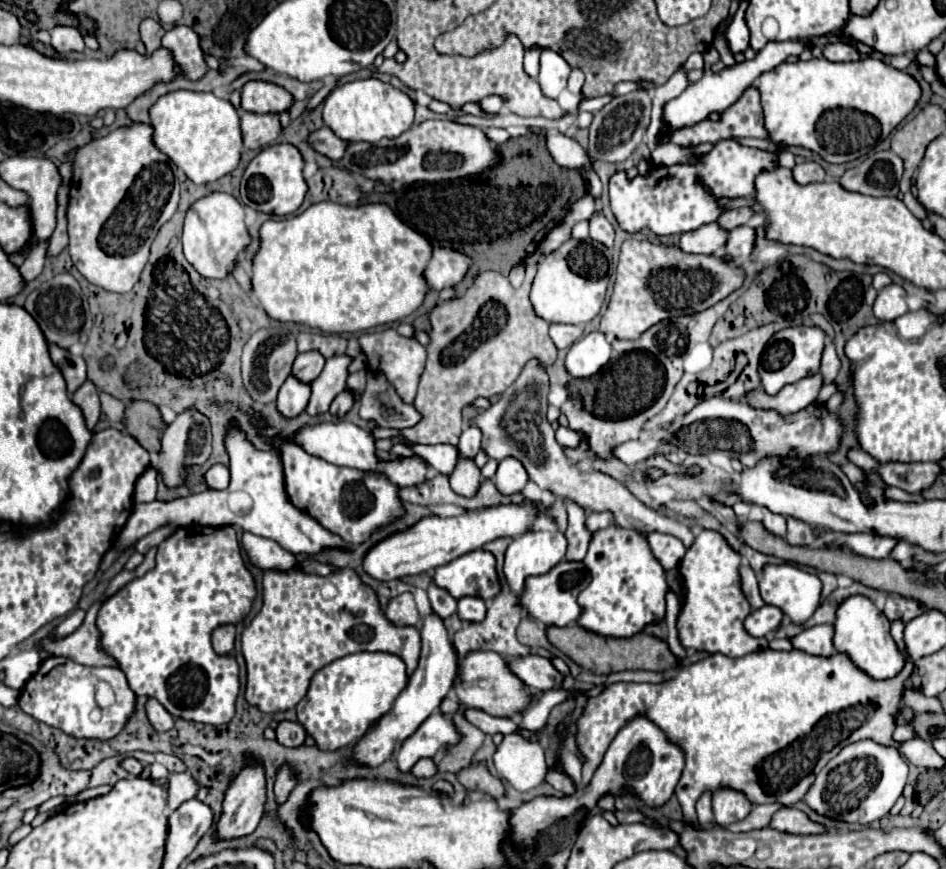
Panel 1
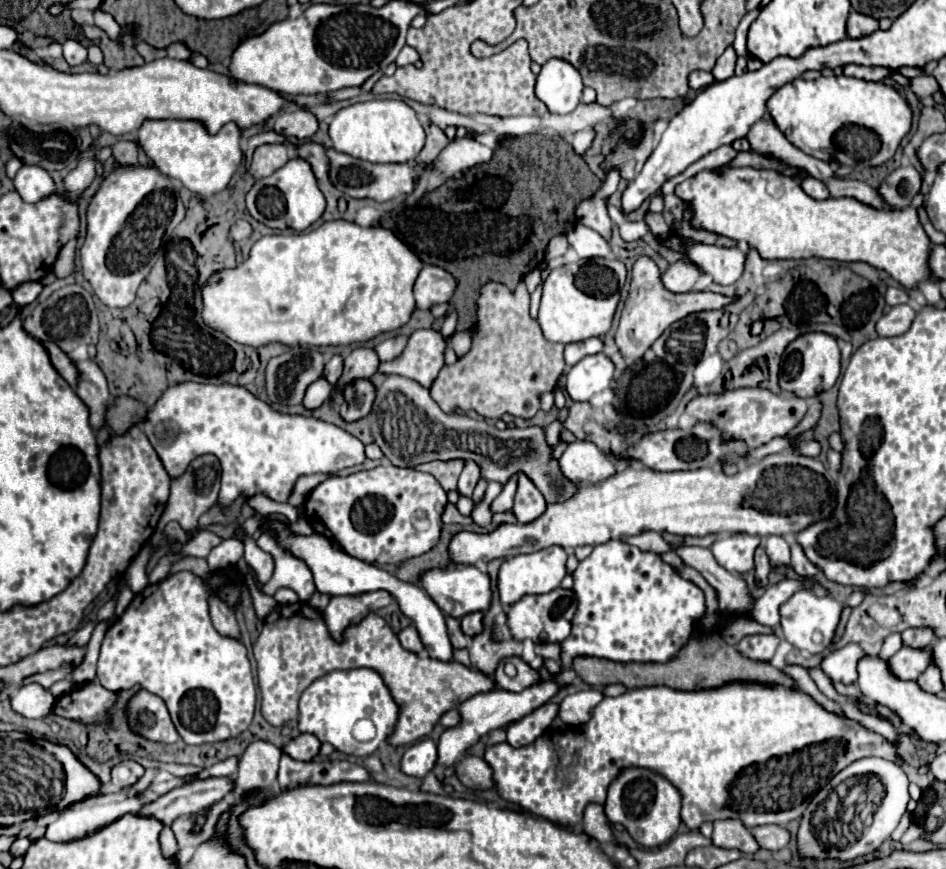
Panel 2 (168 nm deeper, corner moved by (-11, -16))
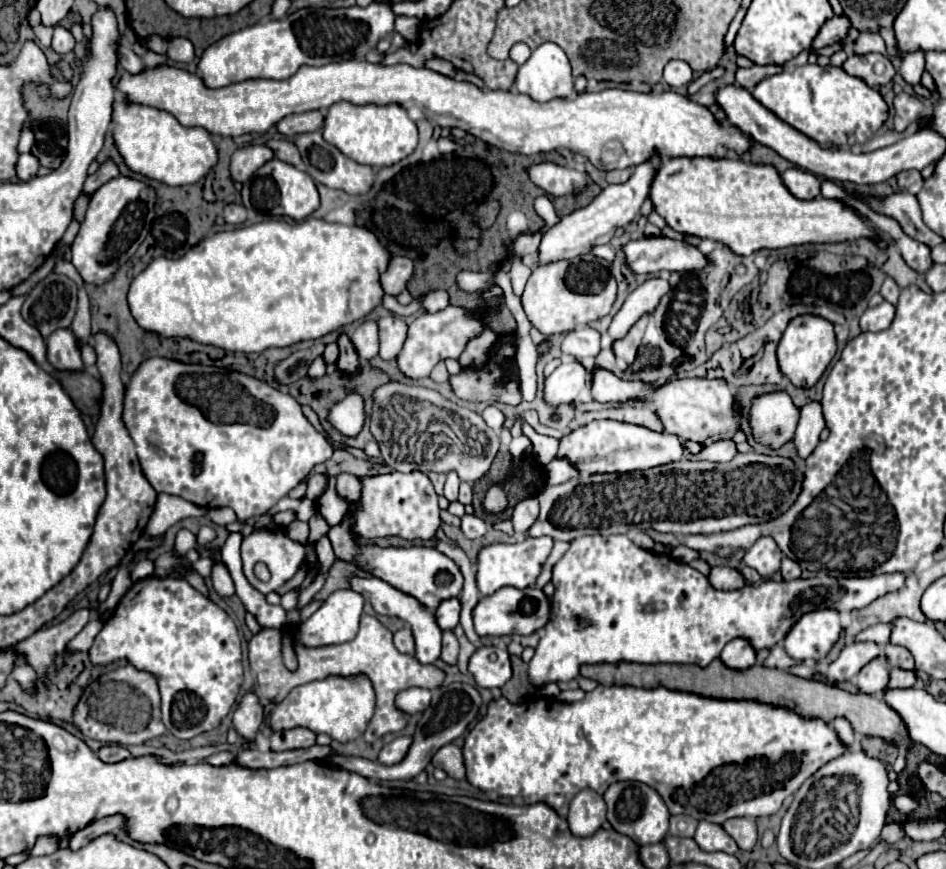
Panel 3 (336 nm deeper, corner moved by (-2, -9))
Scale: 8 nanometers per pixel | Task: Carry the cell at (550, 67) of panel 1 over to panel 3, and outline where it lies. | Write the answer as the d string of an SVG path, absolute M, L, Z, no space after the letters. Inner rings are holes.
M555 43L539 45L531 57L519 67L515 91L545 103L551 99L567 99L575 95L571 65L563 49Z

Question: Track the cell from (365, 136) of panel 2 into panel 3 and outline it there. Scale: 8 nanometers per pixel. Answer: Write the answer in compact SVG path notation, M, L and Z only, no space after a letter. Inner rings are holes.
M339 101L329 107L323 121L323 137L327 143L335 145L349 159L363 165L393 165L417 147L417 125L409 119L407 111L401 105L353 105L349 101Z

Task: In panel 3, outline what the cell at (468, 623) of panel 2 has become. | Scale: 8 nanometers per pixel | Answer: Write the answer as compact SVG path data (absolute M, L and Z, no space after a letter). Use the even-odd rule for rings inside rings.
M447 599L439 605L435 611L437 623L441 629L455 629L459 625L459 613L461 613L461 603L459 599Z

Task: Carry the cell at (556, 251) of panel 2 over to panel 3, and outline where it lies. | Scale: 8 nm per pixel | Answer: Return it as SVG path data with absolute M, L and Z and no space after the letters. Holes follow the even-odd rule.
M537 197L535 199L535 211L539 213L539 217L545 221L545 225L543 225L543 229L539 231L541 235L543 233L547 233L551 227L555 227L561 219L559 219L559 215L555 213L555 209L553 209L553 205L551 205L551 201L549 201L549 197Z

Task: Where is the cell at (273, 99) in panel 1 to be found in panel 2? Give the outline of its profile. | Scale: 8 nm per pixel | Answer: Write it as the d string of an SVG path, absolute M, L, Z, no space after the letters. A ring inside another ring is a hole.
M292 110L292 112L278 114L274 122L274 132L284 134L286 138L306 140L314 136L316 130L318 130L318 120L308 110Z

